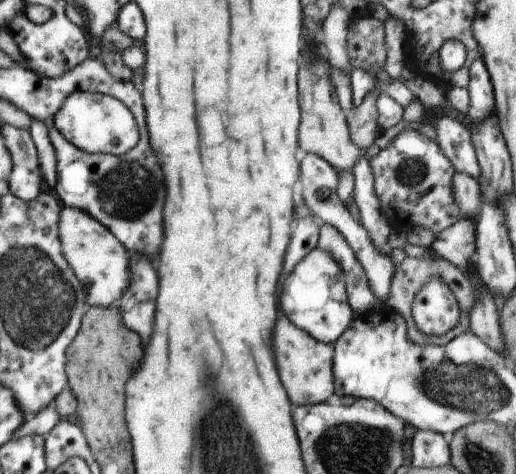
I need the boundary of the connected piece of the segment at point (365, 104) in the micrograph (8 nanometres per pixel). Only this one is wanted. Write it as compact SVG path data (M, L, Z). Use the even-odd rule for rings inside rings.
M370 92L364 96L362 104L352 108L346 114L346 128L350 130L352 142L362 150L370 148L374 140L380 136L380 126L378 126L378 110L376 110L376 100L380 98L378 92Z

